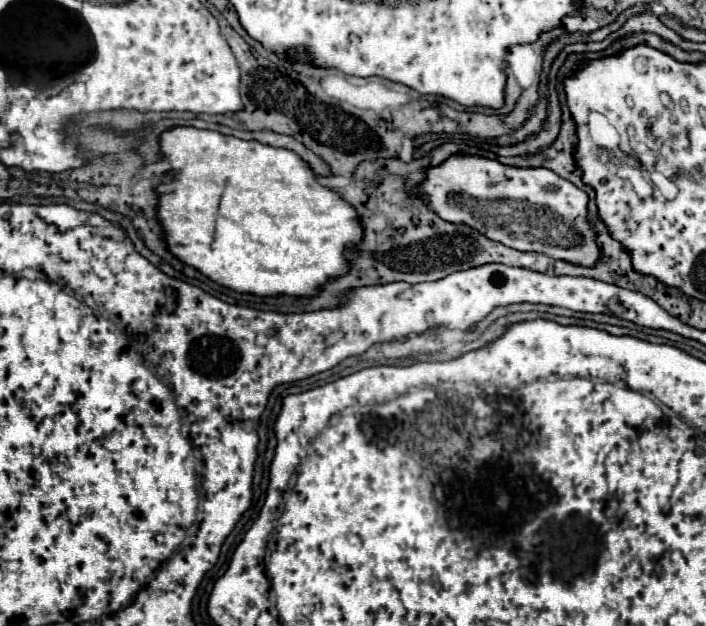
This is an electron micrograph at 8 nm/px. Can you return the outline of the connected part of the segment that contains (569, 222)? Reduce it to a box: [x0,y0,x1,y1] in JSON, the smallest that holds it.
[418,155,602,267]

